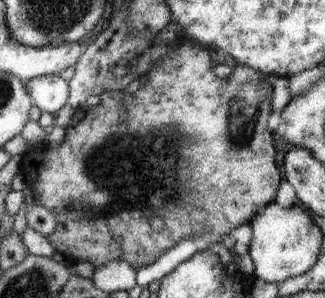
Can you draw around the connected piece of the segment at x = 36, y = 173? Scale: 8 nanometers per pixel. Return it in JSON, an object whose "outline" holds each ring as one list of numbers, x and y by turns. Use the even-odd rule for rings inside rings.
{"outline":[[189,40,179,42,171,50,174,54,166,62,160,62,156,68,152,68,146,74,147,80,143,87,132,93,125,93,122,89,115,89,100,94,100,103,92,107,92,110,84,116,84,120,70,123,66,128,65,137,60,146,50,147,41,143,35,148,24,152,24,160,20,167,26,182,35,192,35,197,46,207,56,219,56,228,47,236,48,242,66,258,88,261,92,266,100,268,111,260,123,260,138,270,142,266,152,264,161,254,170,250,183,238,191,238,204,232,213,232,218,236,229,234,241,224,251,221,257,214,266,208,266,205,275,199,280,181,280,170,276,164,274,144,272,141,273,130,268,128,269,116,272,110,272,86,266,81,266,75,258,74,252,68,233,63,233,73,228,78,218,78,213,72,217,57,210,50,198,46],[121,110,125,110,125,119,121,121],[152,216,160,216,164,227,162,230,154,230,150,225]]}

